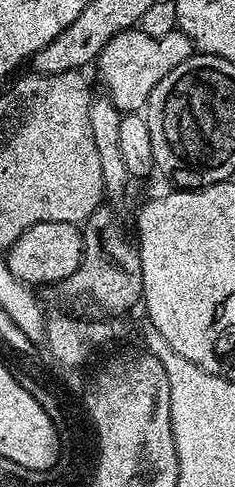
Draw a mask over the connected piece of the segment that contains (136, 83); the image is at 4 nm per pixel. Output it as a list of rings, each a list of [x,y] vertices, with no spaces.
[[[134,27],[112,37],[97,56],[95,70],[105,84],[104,92],[113,100],[115,107],[122,114],[135,113],[144,110],[151,91],[155,91],[155,83],[159,83],[163,75],[171,75],[171,71],[175,71],[175,67],[193,56],[194,52],[193,40],[183,32],[152,37],[140,27]]]

